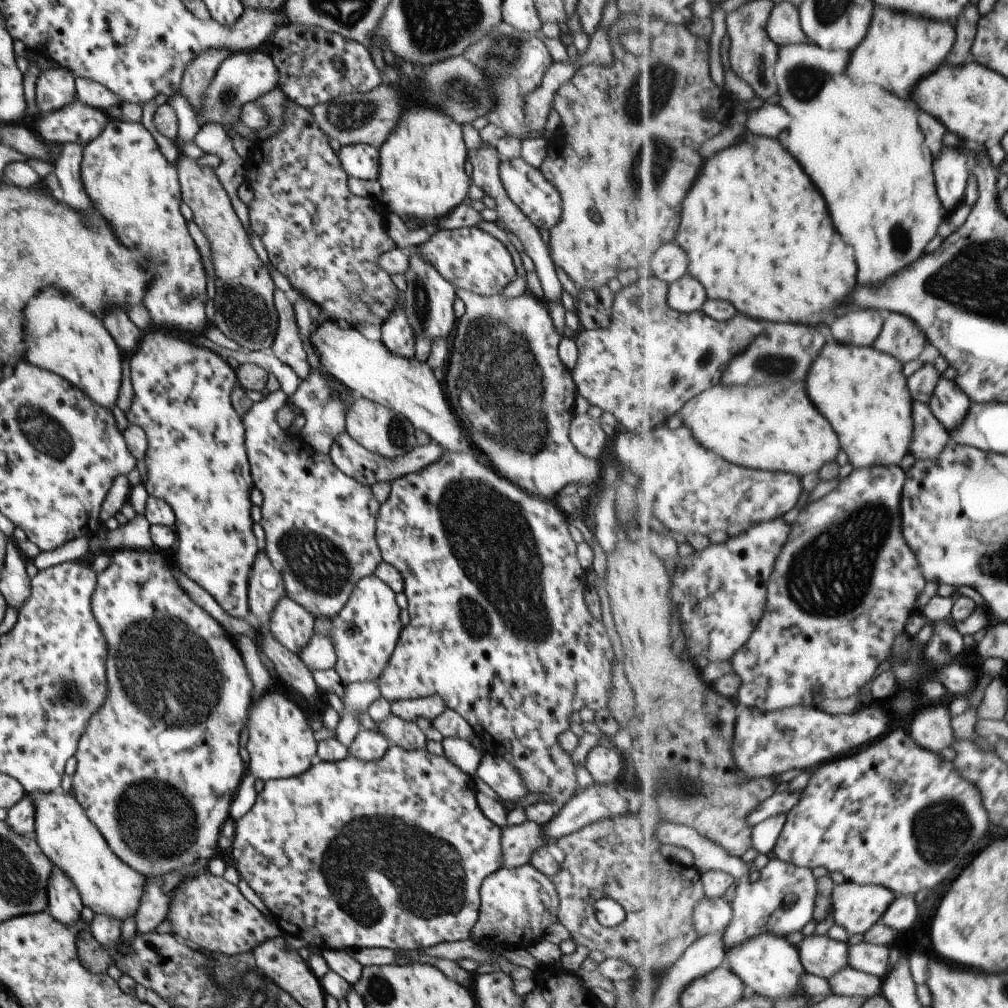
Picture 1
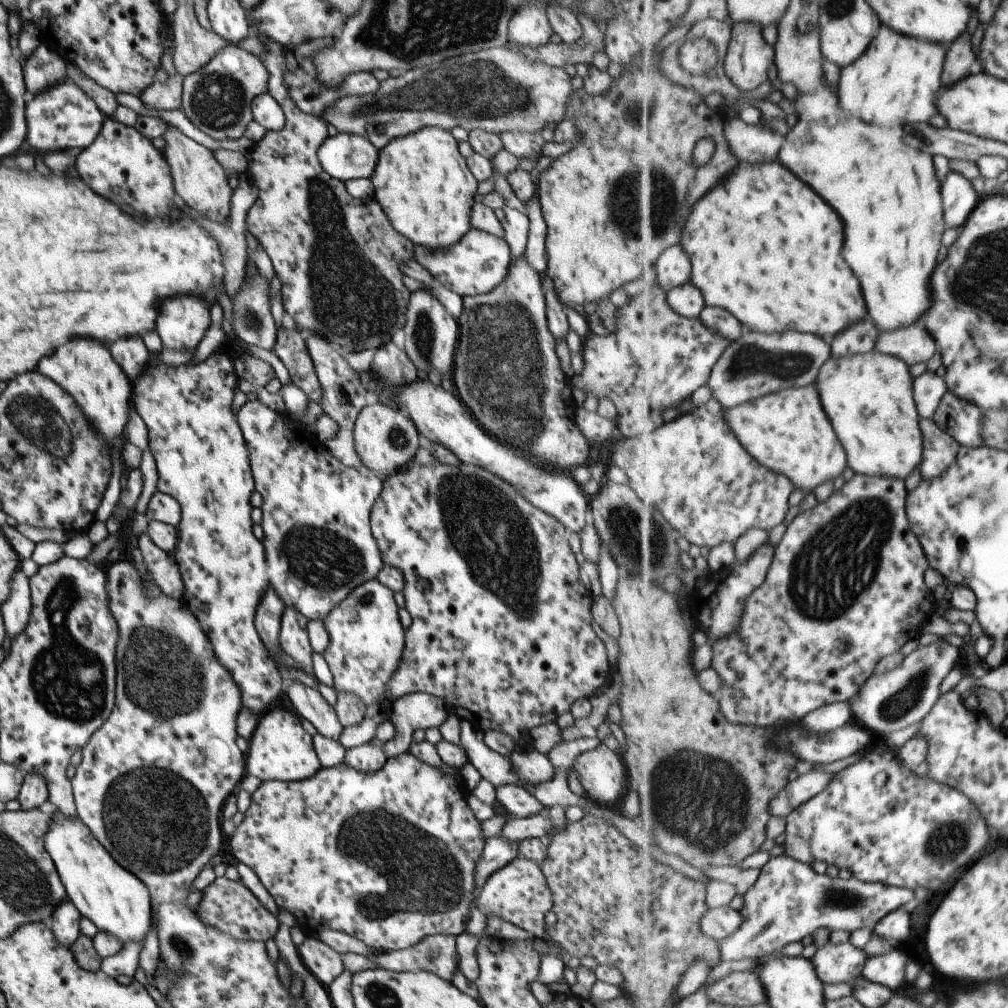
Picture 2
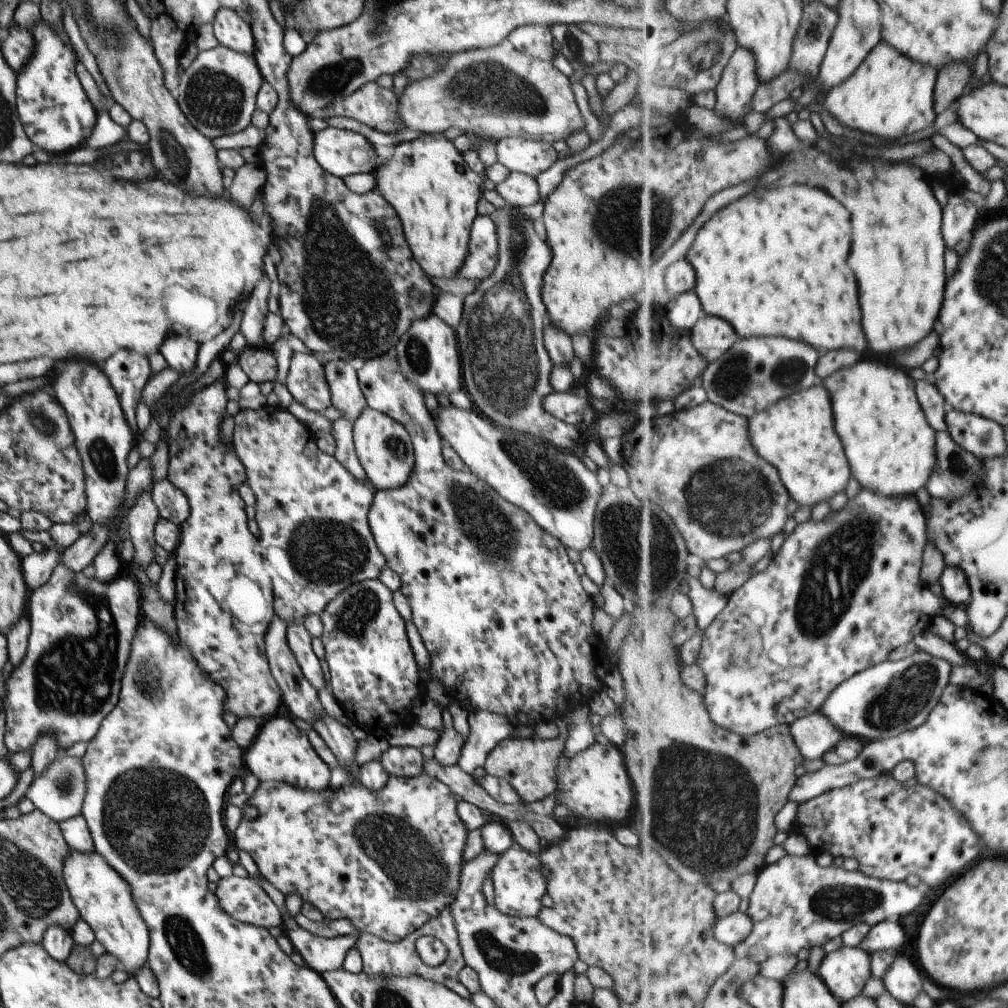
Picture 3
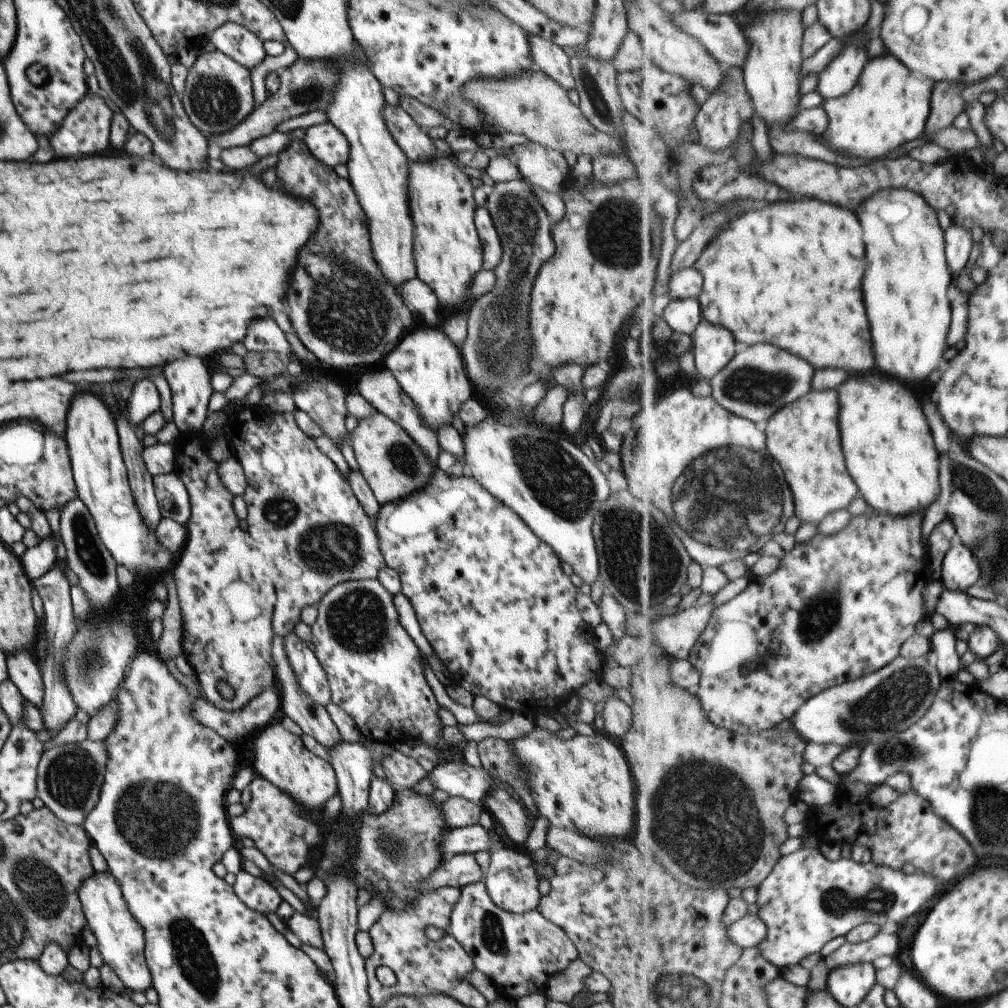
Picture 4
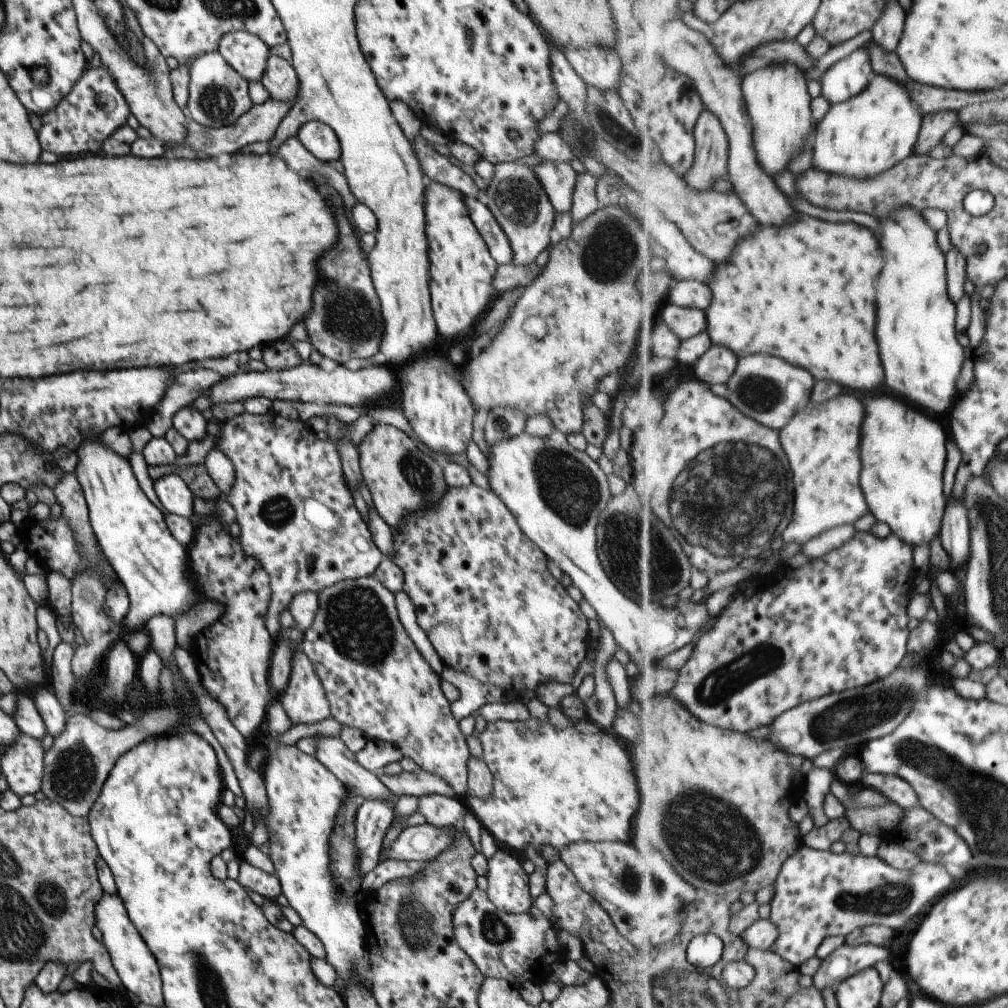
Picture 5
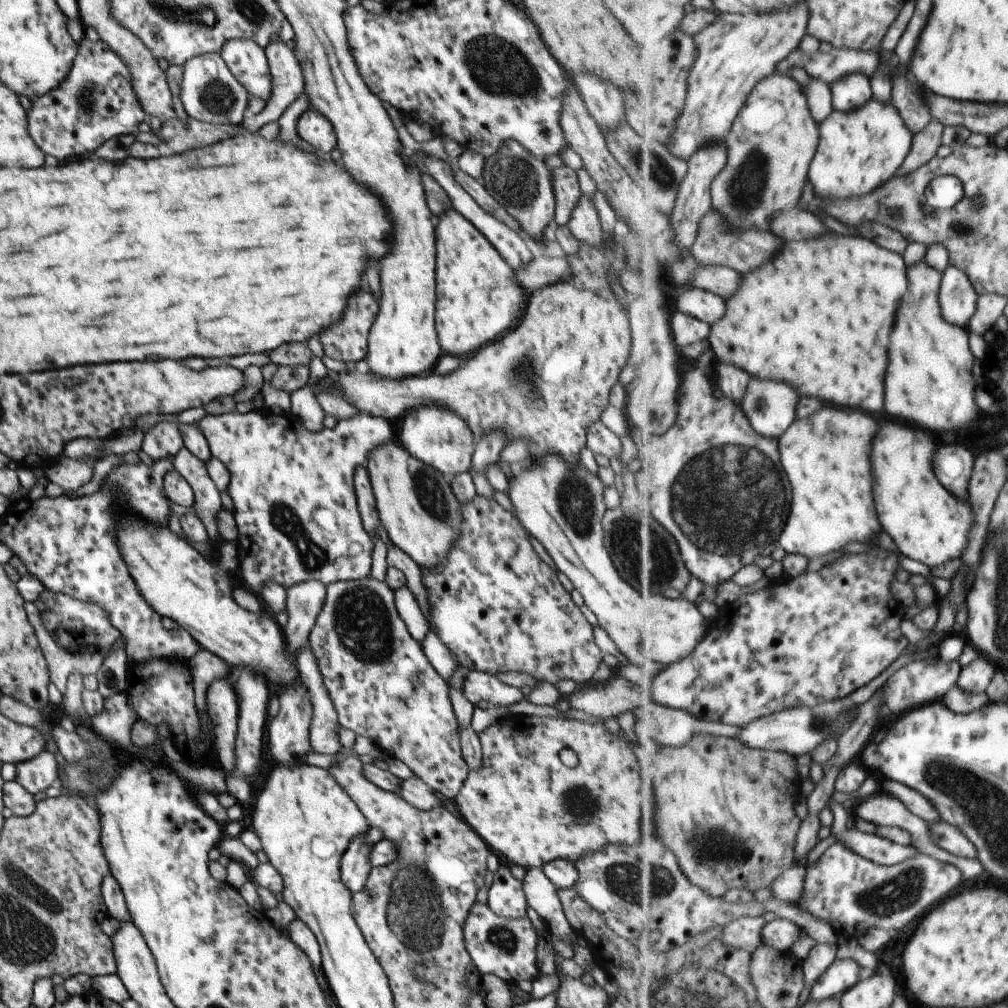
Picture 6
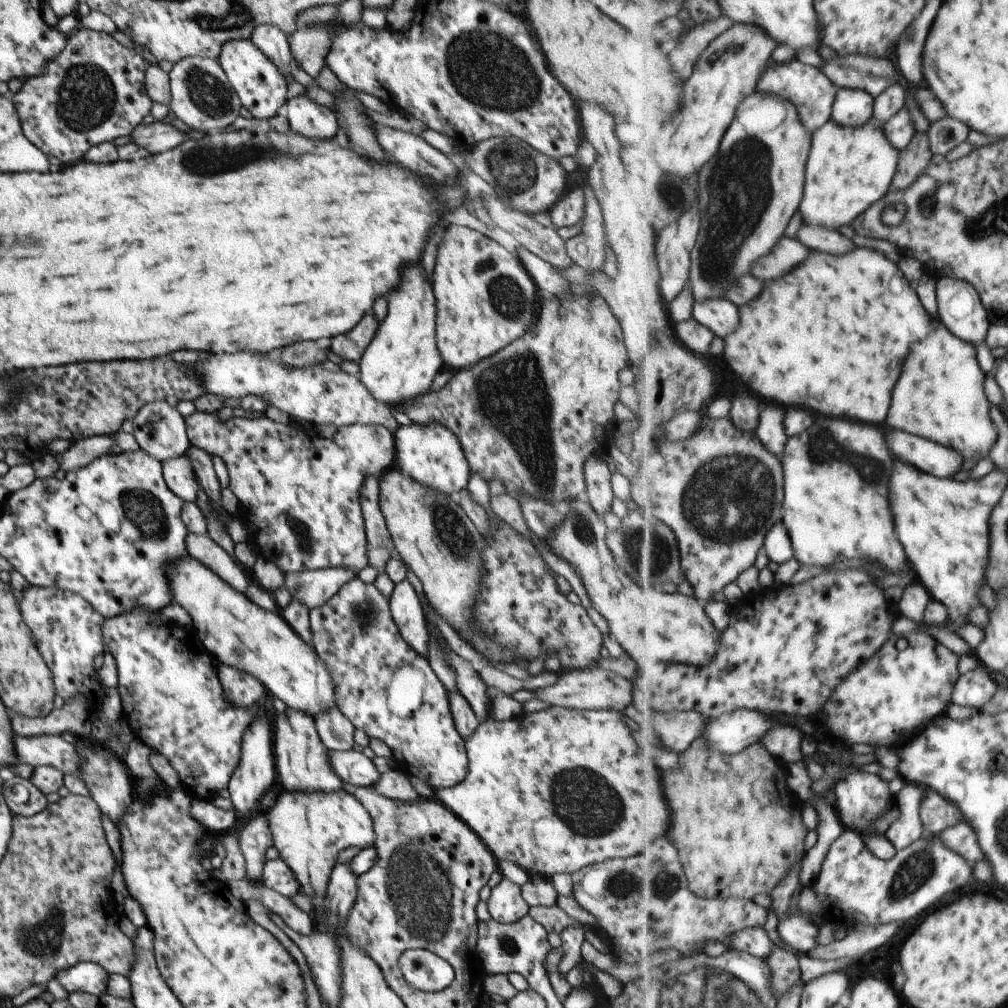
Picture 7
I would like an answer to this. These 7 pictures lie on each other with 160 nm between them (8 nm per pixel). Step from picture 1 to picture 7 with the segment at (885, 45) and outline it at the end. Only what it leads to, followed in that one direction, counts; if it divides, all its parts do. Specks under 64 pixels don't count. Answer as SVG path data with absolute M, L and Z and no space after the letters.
M874 118L865 126L841 126L831 120L812 134L812 152L806 167L801 212L807 224L839 228L851 224L892 189L900 163L899 150L885 136L881 123Z

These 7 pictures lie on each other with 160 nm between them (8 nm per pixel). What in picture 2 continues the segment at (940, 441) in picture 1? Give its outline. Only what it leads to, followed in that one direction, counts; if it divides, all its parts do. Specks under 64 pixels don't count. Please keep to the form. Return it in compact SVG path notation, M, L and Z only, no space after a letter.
M921 418L921 428L925 428L925 464L921 464L922 480L935 480L953 466L961 452L961 446L933 419Z

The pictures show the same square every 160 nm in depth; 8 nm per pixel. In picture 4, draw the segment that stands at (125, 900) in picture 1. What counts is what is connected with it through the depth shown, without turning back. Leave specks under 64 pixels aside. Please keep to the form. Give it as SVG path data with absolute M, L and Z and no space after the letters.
M93 871L91 876L81 881L76 893L102 961L112 968L125 988L144 993L146 988L151 987L151 977L144 959L144 934L141 925L127 910L117 881L108 871Z

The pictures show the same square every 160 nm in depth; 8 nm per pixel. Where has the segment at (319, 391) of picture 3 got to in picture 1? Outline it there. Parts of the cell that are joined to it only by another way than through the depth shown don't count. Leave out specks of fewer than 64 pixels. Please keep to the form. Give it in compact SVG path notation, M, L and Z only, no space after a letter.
M277 287L273 289L272 299L278 324L270 349L281 362L293 370L299 380L303 380L309 372L310 364L302 347L293 307L283 291Z

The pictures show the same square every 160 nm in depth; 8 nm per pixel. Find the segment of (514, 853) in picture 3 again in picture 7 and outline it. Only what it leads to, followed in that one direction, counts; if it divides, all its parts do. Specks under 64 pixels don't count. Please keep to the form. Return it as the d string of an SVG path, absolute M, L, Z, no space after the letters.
M505 878L491 889L486 904L491 919L503 924L516 922L528 915L529 911L529 906L521 897L520 888Z

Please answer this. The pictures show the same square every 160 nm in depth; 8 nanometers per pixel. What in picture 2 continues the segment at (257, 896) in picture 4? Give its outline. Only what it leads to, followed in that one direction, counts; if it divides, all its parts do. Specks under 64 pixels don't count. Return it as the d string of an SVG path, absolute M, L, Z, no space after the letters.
M216 877L202 891L203 894L201 894L196 912L197 918L203 920L204 924L209 924L211 928L217 928L217 930L221 930L227 936L233 936L237 940L257 940L257 942L265 943L266 940L274 939L279 928L278 920L240 881Z

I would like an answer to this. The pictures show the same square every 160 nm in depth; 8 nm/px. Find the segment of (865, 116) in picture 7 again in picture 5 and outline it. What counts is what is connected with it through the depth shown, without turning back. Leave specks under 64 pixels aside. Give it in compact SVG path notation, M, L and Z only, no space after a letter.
M863 48L839 59L819 79L821 94L831 104L842 103L863 92L875 70L869 53Z

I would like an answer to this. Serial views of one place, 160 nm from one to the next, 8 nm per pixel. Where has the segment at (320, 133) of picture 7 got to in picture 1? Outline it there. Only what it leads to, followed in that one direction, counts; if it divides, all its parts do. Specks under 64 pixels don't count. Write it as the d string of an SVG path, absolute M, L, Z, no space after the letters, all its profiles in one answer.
M365 143L341 147L335 153L347 176L366 181L378 175L378 149Z

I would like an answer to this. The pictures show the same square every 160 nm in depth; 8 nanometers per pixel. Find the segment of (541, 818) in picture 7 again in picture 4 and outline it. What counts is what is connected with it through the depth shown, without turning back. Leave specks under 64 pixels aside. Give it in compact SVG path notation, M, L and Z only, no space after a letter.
M537 726L531 729L531 732L527 736L523 736L520 739L508 742L514 750L514 755L518 760L518 763L526 770L528 776L528 783L530 784L530 791L534 798L534 803L537 807L537 816L544 816L547 818L548 826L559 827L567 829L573 832L578 832L583 836L596 840L611 840L627 838L627 832L631 833L631 828L634 822L634 782L626 761L626 757L623 756L621 748L618 746L618 742L607 737L602 732L597 732L593 736L584 736L575 734L571 739L561 741L555 738L553 733L546 730L541 730Z

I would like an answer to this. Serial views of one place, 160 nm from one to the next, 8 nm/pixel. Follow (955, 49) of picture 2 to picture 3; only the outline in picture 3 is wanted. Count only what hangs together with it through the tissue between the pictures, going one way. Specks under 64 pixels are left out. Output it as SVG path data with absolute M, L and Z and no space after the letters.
M955 62L947 64L943 70L938 71L939 79L936 84L936 112L942 113L945 109L955 108L955 102L963 96L965 88L972 74L967 64Z

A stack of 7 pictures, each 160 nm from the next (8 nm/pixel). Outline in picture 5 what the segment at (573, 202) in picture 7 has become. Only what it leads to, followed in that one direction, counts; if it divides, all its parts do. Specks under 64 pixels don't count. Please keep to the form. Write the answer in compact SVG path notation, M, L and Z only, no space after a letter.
M543 160L543 164L531 168L537 176L551 207L556 214L567 214L571 210L571 195L576 172L570 164Z

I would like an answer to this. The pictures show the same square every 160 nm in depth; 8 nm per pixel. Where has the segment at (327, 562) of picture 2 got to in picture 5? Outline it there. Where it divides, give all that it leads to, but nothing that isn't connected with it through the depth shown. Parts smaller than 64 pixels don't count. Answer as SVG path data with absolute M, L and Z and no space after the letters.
M277 408L270 409L269 412L265 412L263 415L242 413L230 420L218 422L217 428L219 428L219 432L217 432L217 436L215 436L213 449L219 450L223 456L227 456L227 460L229 460L233 466L234 476L231 490L229 490L223 498L227 500L228 504L235 512L234 522L236 522L239 527L239 539L237 541L239 546L243 548L245 554L249 554L249 556L255 558L255 562L259 564L261 570L265 572L265 576L269 578L269 590L271 590L271 596L269 596L269 604L267 604L267 610L265 610L263 622L267 633L273 638L273 641L275 641L282 636L278 620L279 614L287 609L289 600L293 598L293 594L308 591L318 593L323 588L332 586L345 579L357 579L370 576L375 571L377 564L381 563L383 557L381 552L377 550L377 546L373 543L368 527L355 509L350 490L343 477L341 456L339 456L339 452L337 452L337 444L333 444L333 440L329 440L329 438L326 440L319 440L305 422L289 420L289 418L280 416Z

